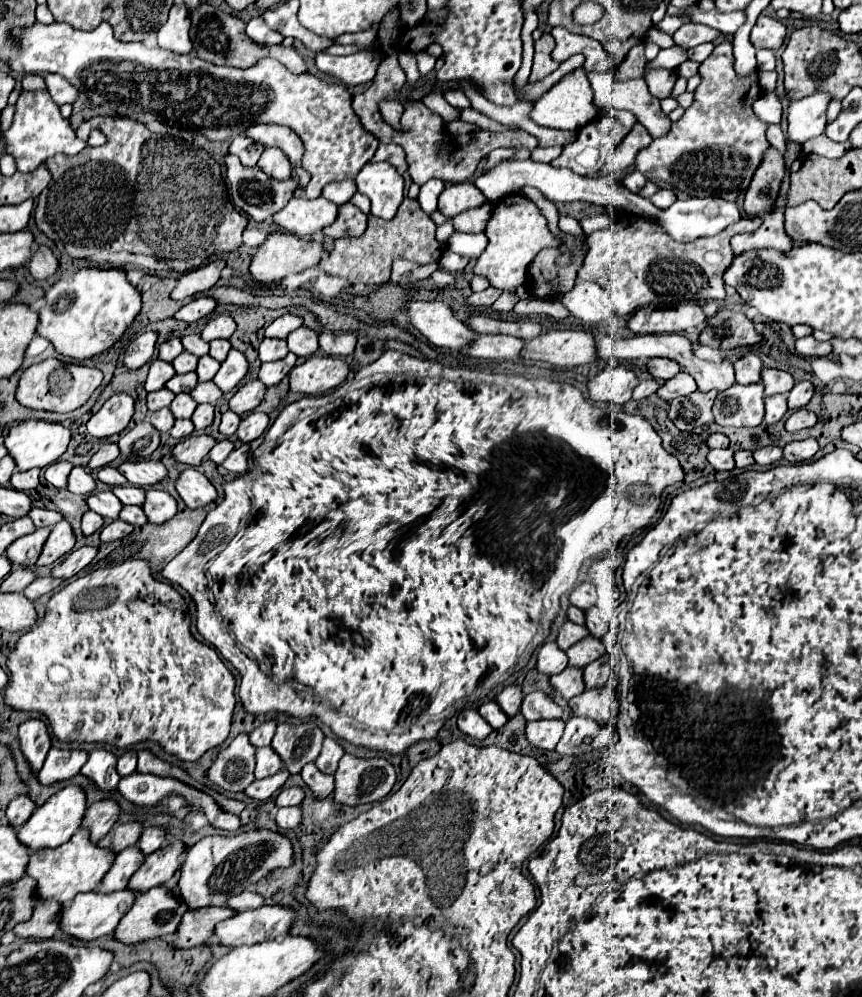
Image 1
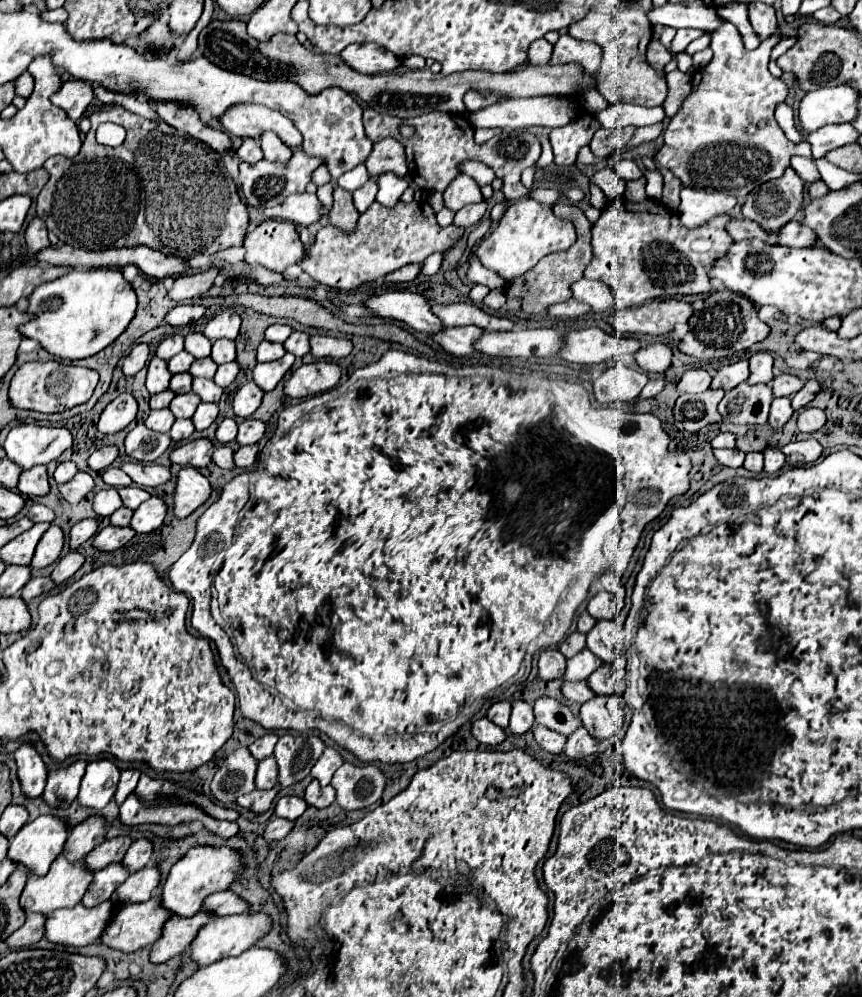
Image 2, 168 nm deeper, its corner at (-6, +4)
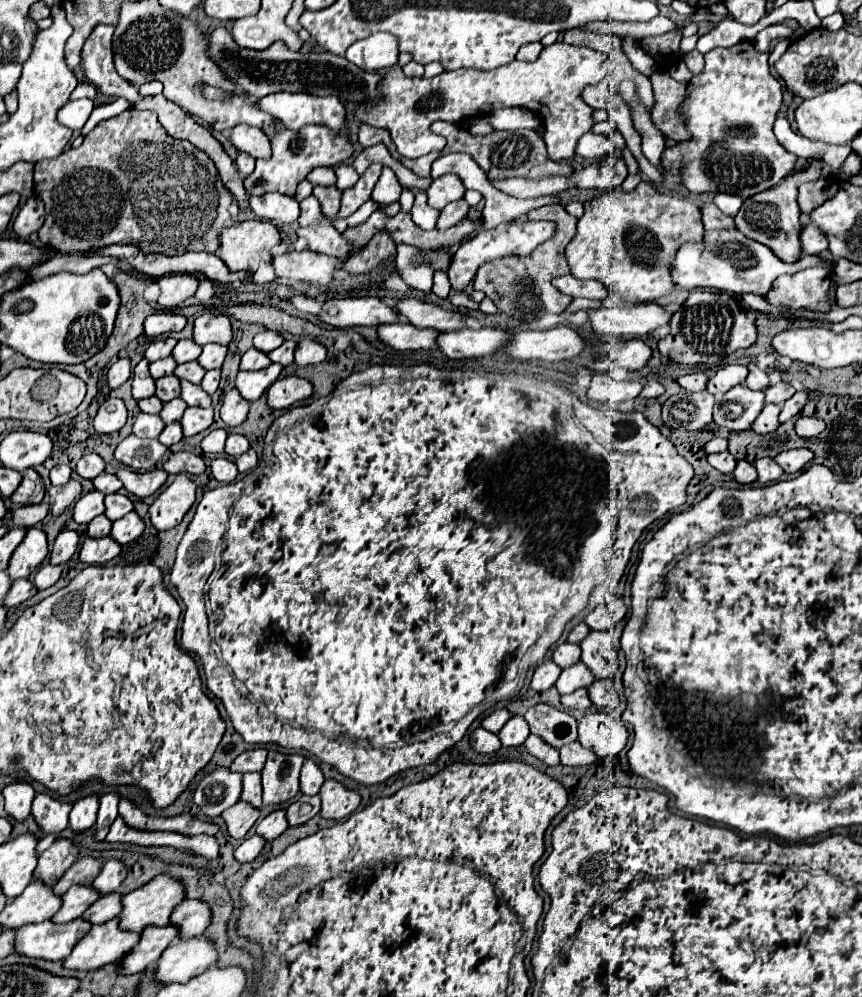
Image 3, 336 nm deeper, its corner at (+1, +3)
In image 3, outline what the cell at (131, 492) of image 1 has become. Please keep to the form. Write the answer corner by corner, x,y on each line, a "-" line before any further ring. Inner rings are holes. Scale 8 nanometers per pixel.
114,492
114,494
108,494
106,496
106,516
110,520
118,520
122,516
126,516
128,512
134,510
134,502
126,496
126,494
120,494
120,492

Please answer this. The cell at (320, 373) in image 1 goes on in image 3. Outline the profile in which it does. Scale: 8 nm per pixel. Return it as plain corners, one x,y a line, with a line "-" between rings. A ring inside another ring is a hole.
288,376
288,378
280,378
276,380
268,392
268,406
274,410
282,410
282,408
290,408
292,404
310,398
314,392
314,386
298,376

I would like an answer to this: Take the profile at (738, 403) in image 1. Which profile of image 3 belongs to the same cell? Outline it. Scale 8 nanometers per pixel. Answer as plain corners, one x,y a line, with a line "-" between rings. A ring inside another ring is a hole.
744,384
730,388
714,406
714,422
728,430
748,430
764,408
764,392
754,392

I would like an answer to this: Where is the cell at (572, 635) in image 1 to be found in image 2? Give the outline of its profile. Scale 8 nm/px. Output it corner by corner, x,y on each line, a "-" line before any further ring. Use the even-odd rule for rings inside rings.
571,633
561,645
559,645
559,651
563,653
565,659
569,657
575,657
577,653
581,653
581,649
585,647
585,635
583,633

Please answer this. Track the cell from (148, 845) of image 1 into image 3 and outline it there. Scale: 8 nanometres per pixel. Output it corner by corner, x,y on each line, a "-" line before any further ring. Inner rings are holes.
108,860
104,866
102,866
102,872
98,874
98,878
94,880
94,888
100,892
100,894
108,894
108,892
116,892
120,888
120,884
124,882
128,874
128,868
122,860

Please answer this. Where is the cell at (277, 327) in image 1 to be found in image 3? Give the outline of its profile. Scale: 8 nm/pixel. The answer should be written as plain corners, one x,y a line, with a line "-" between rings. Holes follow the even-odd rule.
264,330
264,332
256,334
256,338
254,338
254,348
264,350
264,352
270,352
270,350
278,348
282,342
284,342
284,338
282,338
278,332

